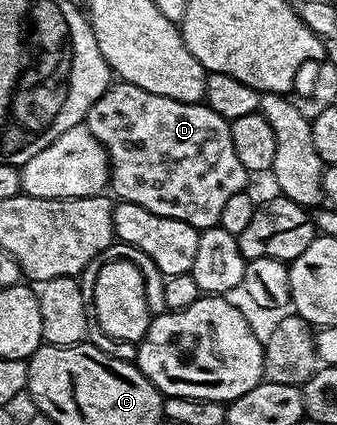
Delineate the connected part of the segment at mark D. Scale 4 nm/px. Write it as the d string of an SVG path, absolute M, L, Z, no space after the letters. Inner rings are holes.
M117 81L91 105L83 123L109 155L112 194L122 203L143 205L143 209L159 217L187 221L187 225L198 229L216 227L227 200L250 186L251 172L239 161L232 144L230 120L212 111L204 102L175 101L159 93L147 93L147 89L139 89L139 85Z

